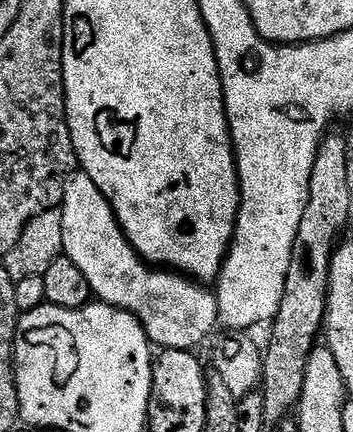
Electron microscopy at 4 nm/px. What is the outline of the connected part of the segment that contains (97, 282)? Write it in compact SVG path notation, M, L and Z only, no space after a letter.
M80 169L74 170L64 185L64 199L59 208L63 215L64 256L71 259L83 271L87 283L91 284L94 296L100 304L114 305L117 309L135 315L141 326L145 328L150 342L161 349L193 351L198 348L196 345L210 340L209 332L218 328L216 292L176 271L166 271L164 268L154 267L144 261L125 238L117 216L113 214L111 203L102 195L89 175Z

